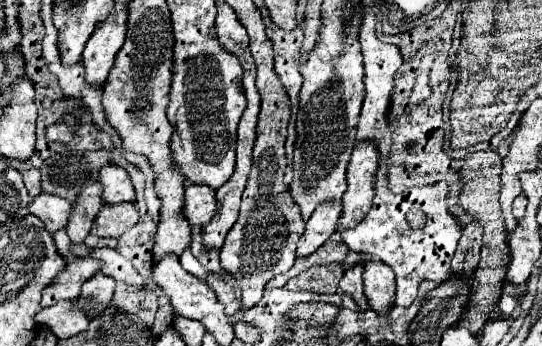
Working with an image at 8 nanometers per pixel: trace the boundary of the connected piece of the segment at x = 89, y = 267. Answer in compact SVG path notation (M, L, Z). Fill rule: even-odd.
M79 257L77 261L67 263L67 267L43 289L41 305L49 307L61 299L77 299L81 285L101 271L103 263L93 257Z

